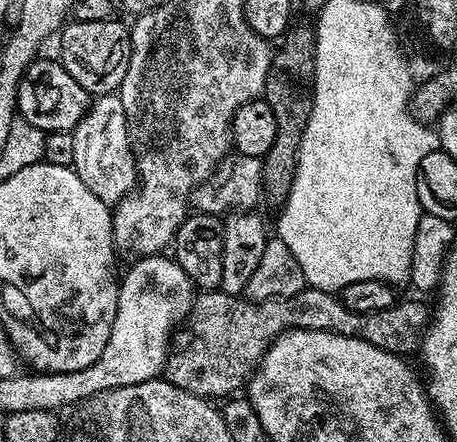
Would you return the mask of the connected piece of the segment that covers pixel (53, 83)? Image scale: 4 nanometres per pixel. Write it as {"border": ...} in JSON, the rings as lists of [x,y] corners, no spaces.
{"border":[[[42,57],[32,60],[19,80],[16,110],[20,118],[29,121],[31,125],[36,125],[45,133],[73,131],[90,104],[91,96],[87,90],[69,76],[62,62],[58,60],[49,61],[42,59]]]}

